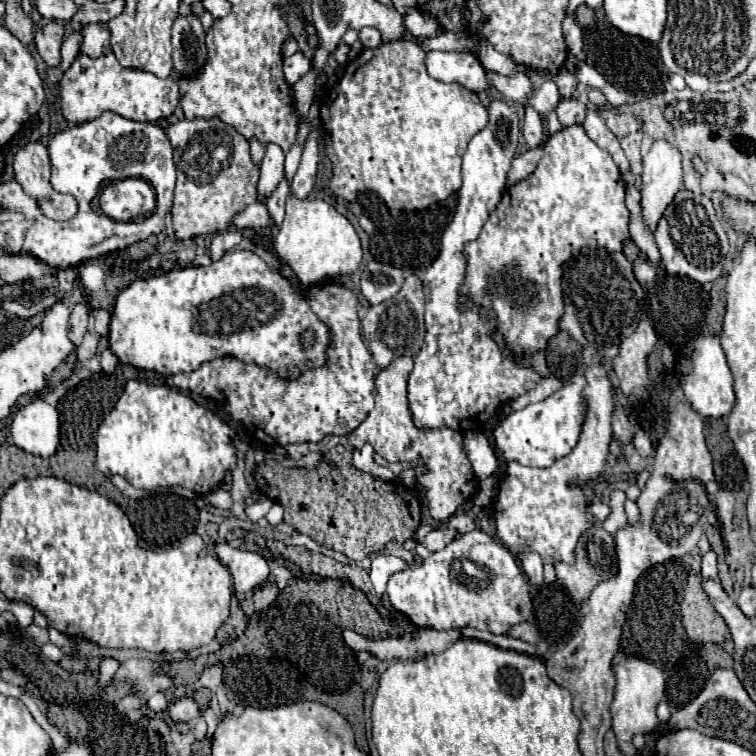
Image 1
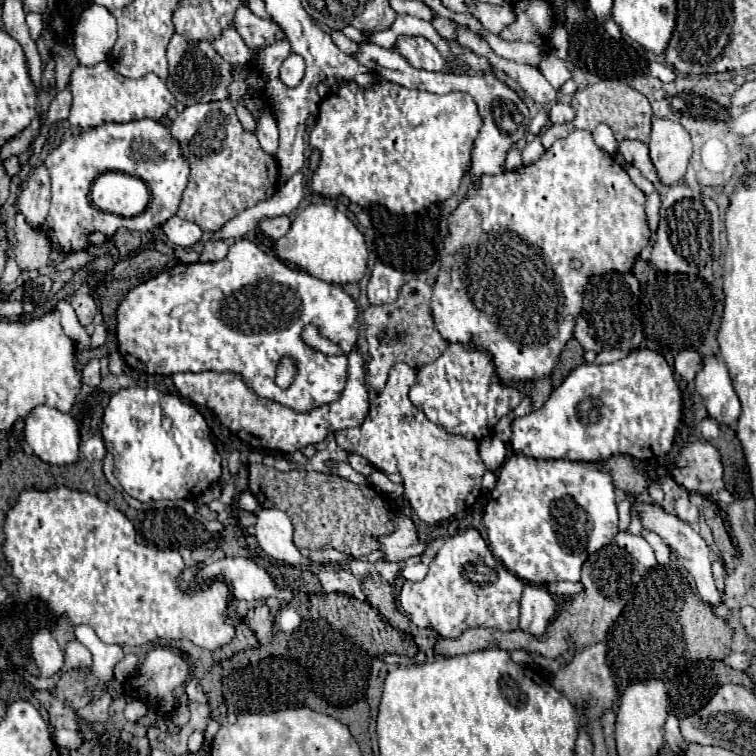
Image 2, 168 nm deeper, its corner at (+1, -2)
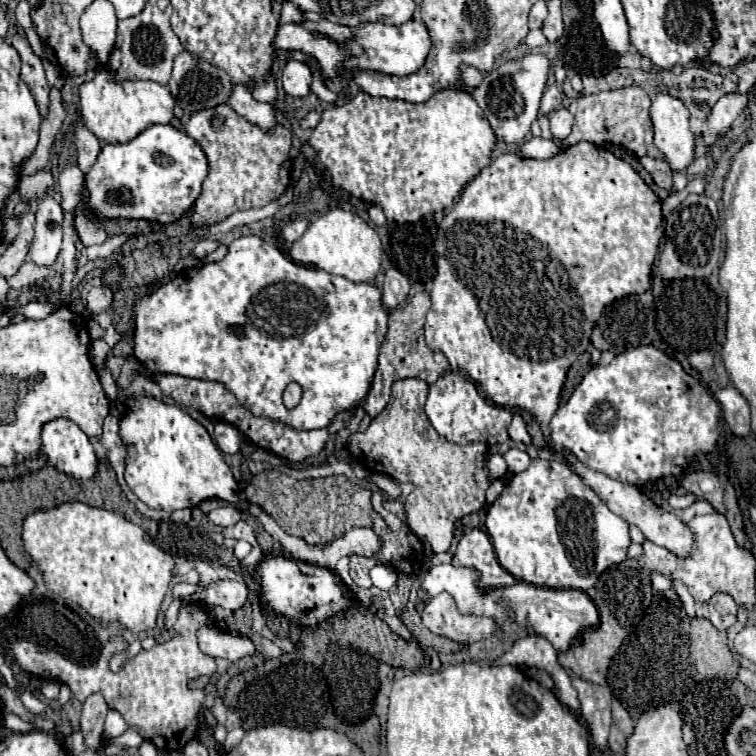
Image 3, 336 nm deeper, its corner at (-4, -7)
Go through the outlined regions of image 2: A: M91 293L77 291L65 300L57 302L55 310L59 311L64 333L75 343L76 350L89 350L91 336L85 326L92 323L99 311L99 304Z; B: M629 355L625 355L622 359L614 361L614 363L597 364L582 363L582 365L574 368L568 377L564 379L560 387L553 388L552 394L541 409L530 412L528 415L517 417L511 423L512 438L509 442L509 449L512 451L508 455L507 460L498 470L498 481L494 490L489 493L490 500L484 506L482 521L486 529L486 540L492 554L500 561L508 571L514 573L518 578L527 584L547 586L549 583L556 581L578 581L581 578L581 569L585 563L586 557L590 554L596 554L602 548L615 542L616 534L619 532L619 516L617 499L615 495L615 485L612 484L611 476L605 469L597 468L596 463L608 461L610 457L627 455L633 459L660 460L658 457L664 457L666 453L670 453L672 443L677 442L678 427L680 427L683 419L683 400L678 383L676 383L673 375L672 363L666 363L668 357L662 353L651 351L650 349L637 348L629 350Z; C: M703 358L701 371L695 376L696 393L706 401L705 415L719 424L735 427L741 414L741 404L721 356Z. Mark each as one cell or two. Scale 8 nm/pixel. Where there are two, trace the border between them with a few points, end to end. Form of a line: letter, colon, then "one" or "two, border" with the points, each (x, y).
A: two, border (68, 299), (77, 319), (84, 326)
B: two, border (512, 453), (521, 453), (534, 458), (565, 458), (593, 461), (595, 463)
C: one

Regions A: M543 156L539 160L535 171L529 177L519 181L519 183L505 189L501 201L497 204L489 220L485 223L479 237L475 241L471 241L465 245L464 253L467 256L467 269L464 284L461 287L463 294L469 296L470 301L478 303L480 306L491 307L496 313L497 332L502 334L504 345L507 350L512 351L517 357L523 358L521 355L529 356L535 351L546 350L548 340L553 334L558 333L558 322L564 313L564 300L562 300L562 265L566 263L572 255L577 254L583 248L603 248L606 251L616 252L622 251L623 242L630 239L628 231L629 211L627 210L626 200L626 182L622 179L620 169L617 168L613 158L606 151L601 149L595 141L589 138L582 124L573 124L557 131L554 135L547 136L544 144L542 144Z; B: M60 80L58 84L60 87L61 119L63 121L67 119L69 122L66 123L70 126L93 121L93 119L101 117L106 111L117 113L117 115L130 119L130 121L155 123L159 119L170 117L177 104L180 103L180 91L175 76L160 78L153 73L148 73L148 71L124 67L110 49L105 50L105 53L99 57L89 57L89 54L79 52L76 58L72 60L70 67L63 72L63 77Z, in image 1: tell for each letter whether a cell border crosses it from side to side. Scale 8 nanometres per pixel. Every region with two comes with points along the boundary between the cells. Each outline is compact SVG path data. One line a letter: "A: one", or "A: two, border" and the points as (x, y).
A: one
B: one

